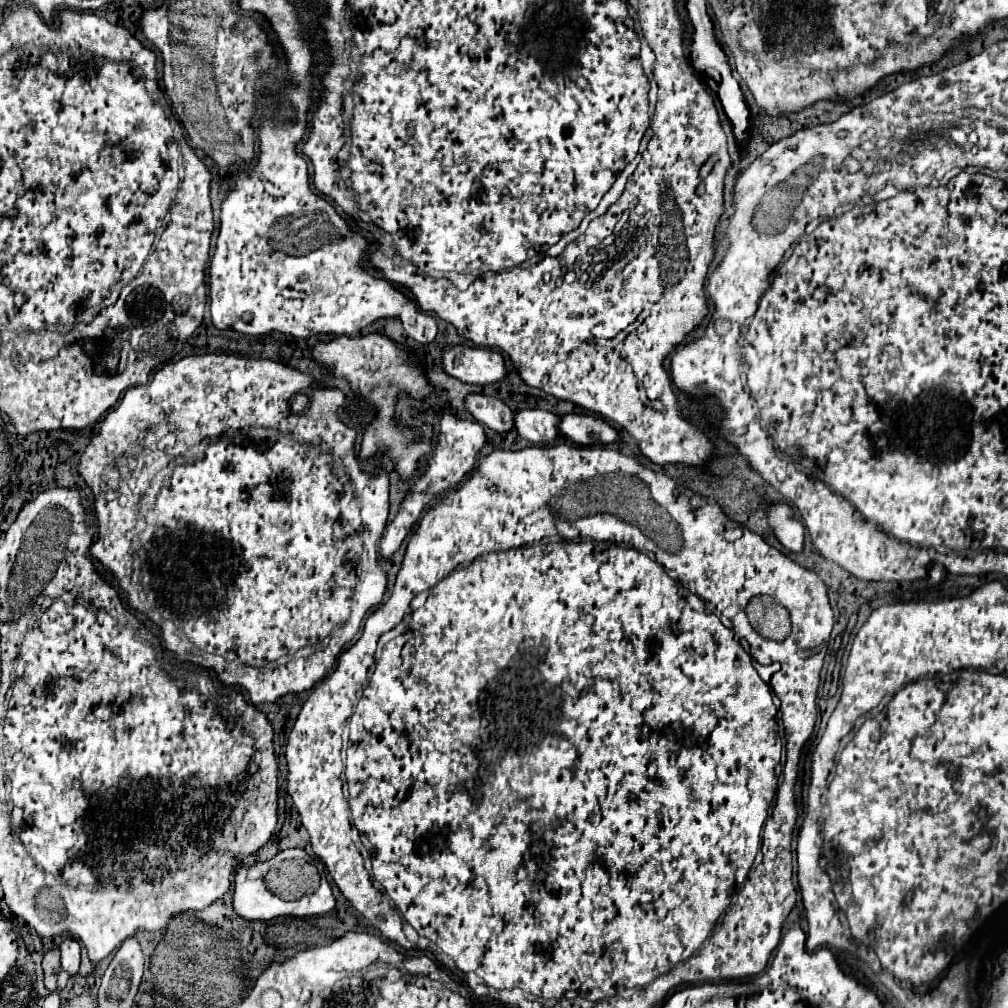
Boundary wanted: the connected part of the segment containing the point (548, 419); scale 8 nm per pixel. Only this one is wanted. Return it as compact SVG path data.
M526 409L516 413L514 419L520 437L528 439L532 445L548 445L556 441L556 437L560 435L558 425L562 417L556 413L542 411L542 409Z

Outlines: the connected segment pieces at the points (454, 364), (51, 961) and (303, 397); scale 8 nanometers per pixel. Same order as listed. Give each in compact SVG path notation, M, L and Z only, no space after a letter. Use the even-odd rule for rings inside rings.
M466 345L444 349L444 369L448 375L472 385L494 385L508 377L500 353Z
M52 949L44 955L42 969L44 969L46 989L50 993L56 993L58 991L58 971L60 971L60 951L58 949Z
M297 394L290 403L292 413L304 413L310 405L310 397L307 394Z

